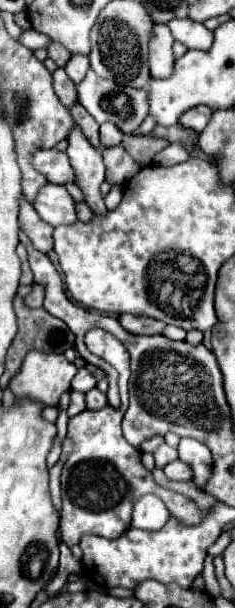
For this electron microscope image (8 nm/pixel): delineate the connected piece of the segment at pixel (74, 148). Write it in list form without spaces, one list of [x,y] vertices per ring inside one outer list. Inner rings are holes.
[[[72,127],[70,135],[68,135],[68,157],[70,157],[70,165],[74,169],[74,177],[76,177],[76,185],[82,189],[84,199],[88,203],[88,207],[94,213],[106,213],[106,205],[100,193],[100,185],[104,181],[104,163],[102,163],[102,153],[96,151],[88,139],[84,137],[84,133],[80,131],[80,127]]]

